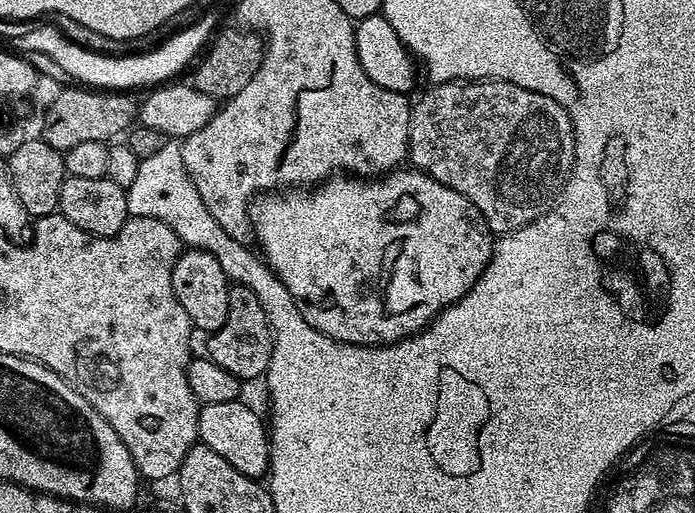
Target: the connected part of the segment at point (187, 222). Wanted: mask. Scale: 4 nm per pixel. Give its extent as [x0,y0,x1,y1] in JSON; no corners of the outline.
[126,141,246,263]

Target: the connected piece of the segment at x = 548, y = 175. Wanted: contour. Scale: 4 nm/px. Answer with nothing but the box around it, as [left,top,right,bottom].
[408,80,576,234]

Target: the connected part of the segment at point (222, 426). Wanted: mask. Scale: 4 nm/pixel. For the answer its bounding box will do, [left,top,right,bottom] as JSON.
[198,399,270,478]

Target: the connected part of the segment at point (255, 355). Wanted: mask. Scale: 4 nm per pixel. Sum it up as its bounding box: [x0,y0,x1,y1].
[206,283,272,382]

